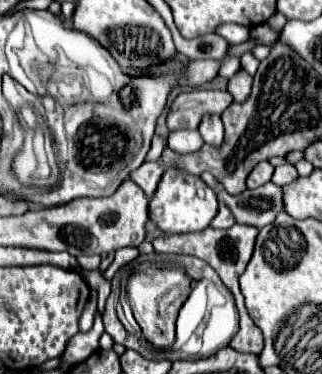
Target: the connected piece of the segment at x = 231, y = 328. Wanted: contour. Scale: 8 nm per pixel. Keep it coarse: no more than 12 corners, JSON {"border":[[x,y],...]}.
{"border":[[209,265],[203,277],[223,294],[202,336],[202,358],[229,346],[239,312],[229,288]]}

